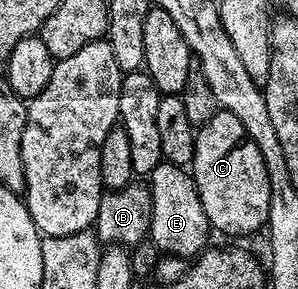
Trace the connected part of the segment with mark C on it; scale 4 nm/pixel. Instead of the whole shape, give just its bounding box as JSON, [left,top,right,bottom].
[190,109,270,235]

